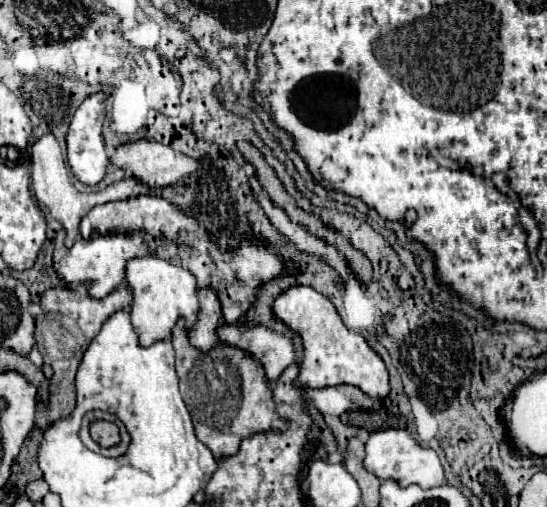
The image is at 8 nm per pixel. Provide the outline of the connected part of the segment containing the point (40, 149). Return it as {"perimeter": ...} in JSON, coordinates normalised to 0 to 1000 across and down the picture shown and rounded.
{"perimeter":[[[80,262],[62,286],[59,286],[59,369],[62,369],[62,385],[66,393],[84,404],[95,420],[95,428],[102,436],[110,436],[121,452],[121,483],[128,487],[128,479],[135,479],[135,471],[143,467],[143,444],[150,424],[157,424],[157,416],[165,416],[165,408],[179,404],[179,400],[197,400],[201,393],[234,393],[241,385],[241,373],[252,365],[249,349],[230,349],[216,361],[197,365],[186,377],[172,377],[172,381],[146,381],[132,357],[128,357],[128,341],[121,329],[121,318],[113,310],[110,298],[110,282],[102,278],[102,270],[95,262]]]}

